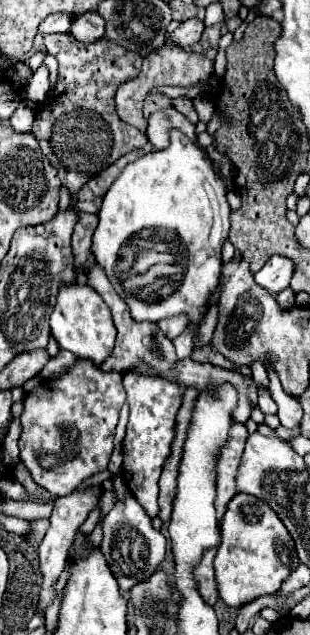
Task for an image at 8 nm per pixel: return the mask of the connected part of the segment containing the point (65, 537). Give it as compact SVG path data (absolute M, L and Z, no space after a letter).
M85 488L85 490L77 490L69 496L63 496L63 498L57 498L55 500L55 506L53 506L53 514L51 514L51 526L43 538L43 542L39 544L39 564L41 564L41 572L43 572L43 590L41 590L41 600L39 600L39 606L49 606L57 592L53 590L53 584L55 580L59 578L59 574L63 572L65 568L65 560L67 560L67 550L71 548L73 544L73 538L75 538L75 532L77 528L87 520L89 512L97 508L99 504L99 496L101 496L101 488Z

